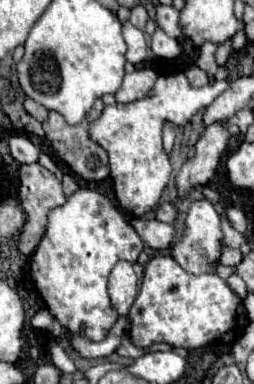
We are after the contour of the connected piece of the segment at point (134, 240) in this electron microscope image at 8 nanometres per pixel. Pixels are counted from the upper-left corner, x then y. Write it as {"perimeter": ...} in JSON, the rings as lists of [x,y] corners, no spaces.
{"perimeter":[[[81,187],[71,197],[67,197],[65,205],[49,211],[45,237],[41,239],[35,255],[31,257],[31,281],[35,283],[51,315],[67,331],[87,335],[91,341],[99,341],[99,339],[105,339],[105,335],[109,333],[109,329],[113,327],[117,319],[117,311],[111,307],[111,301],[107,295],[107,277],[117,261],[137,261],[141,251],[143,251],[141,237],[125,221],[125,217],[113,205],[113,201],[99,191]]]}

